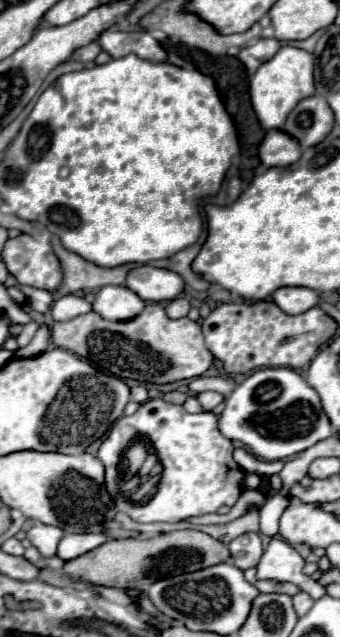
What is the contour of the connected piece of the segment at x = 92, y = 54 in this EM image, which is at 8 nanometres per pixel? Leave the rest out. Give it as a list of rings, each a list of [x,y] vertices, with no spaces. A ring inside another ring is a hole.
[[[92,41],[90,45],[76,49],[76,51],[74,51],[74,55],[72,55],[72,59],[74,59],[74,61],[82,61],[82,63],[88,63],[88,61],[94,61],[94,59],[96,59],[96,55],[98,55],[100,51],[102,51],[100,43]]]

